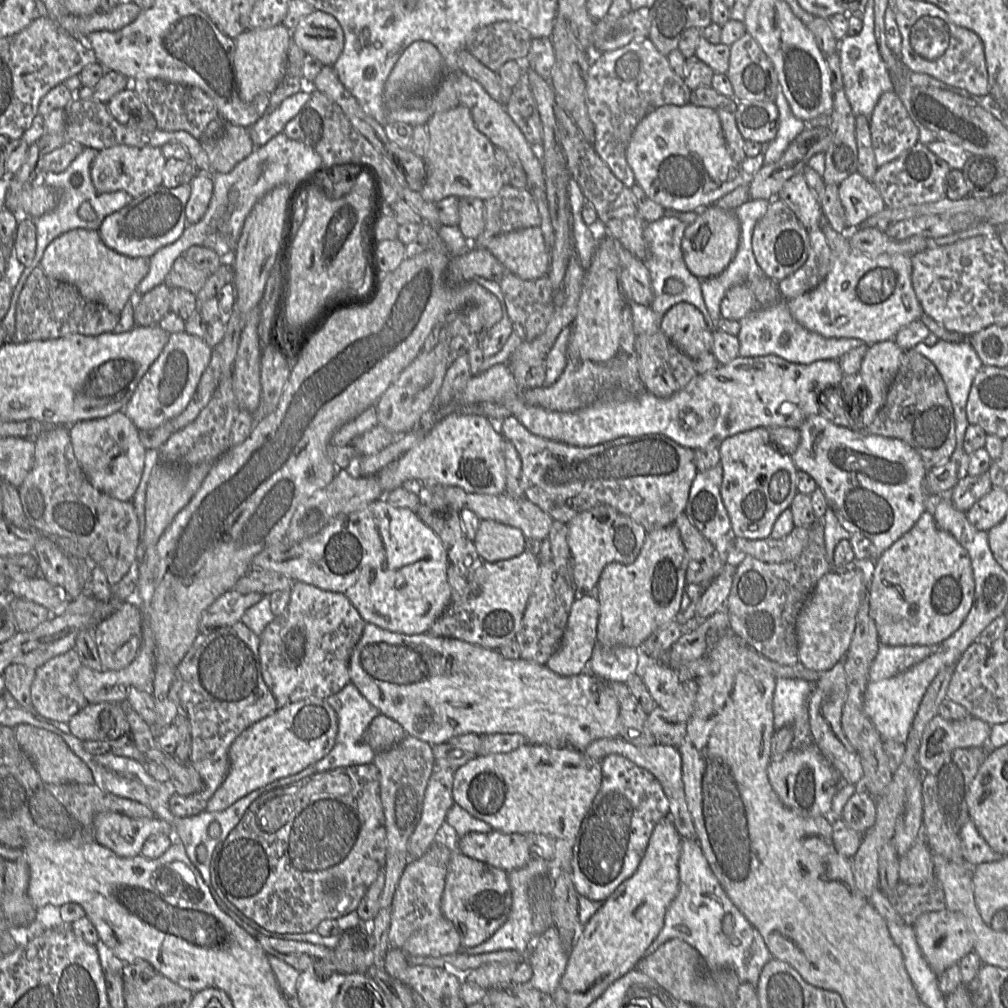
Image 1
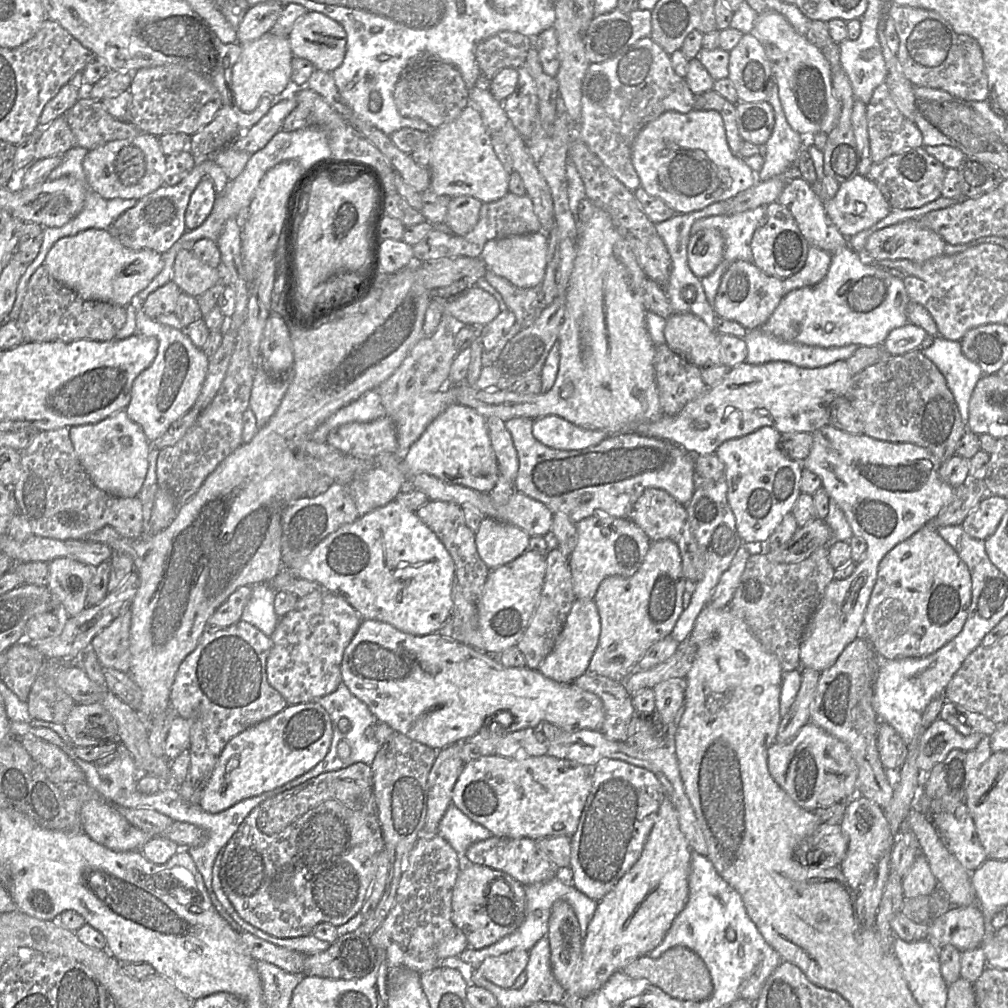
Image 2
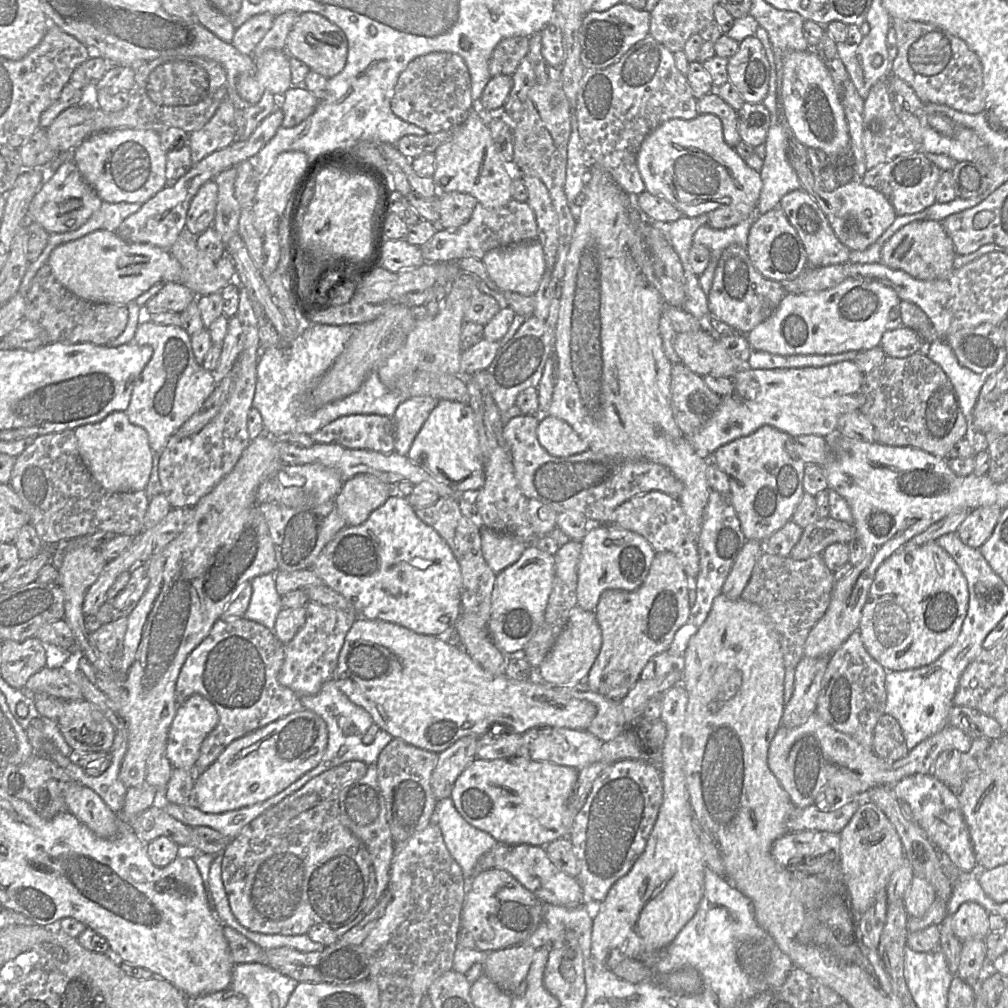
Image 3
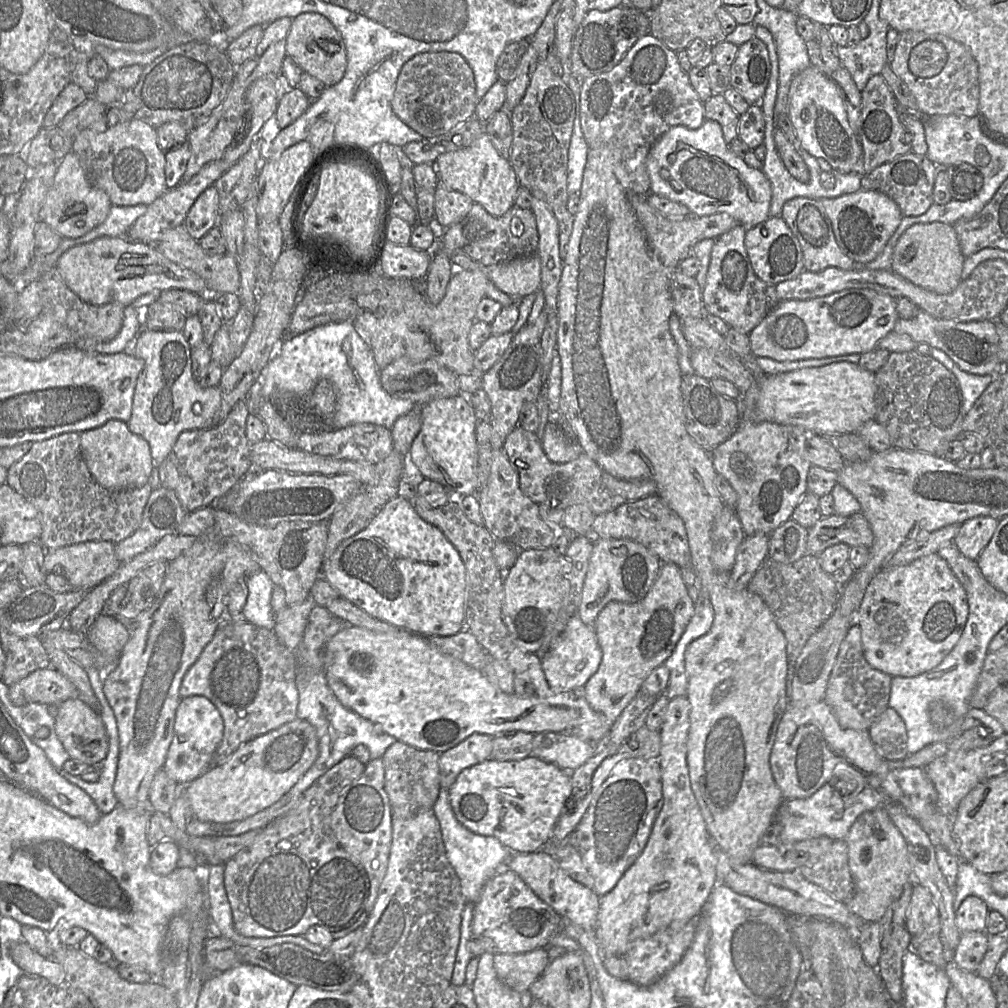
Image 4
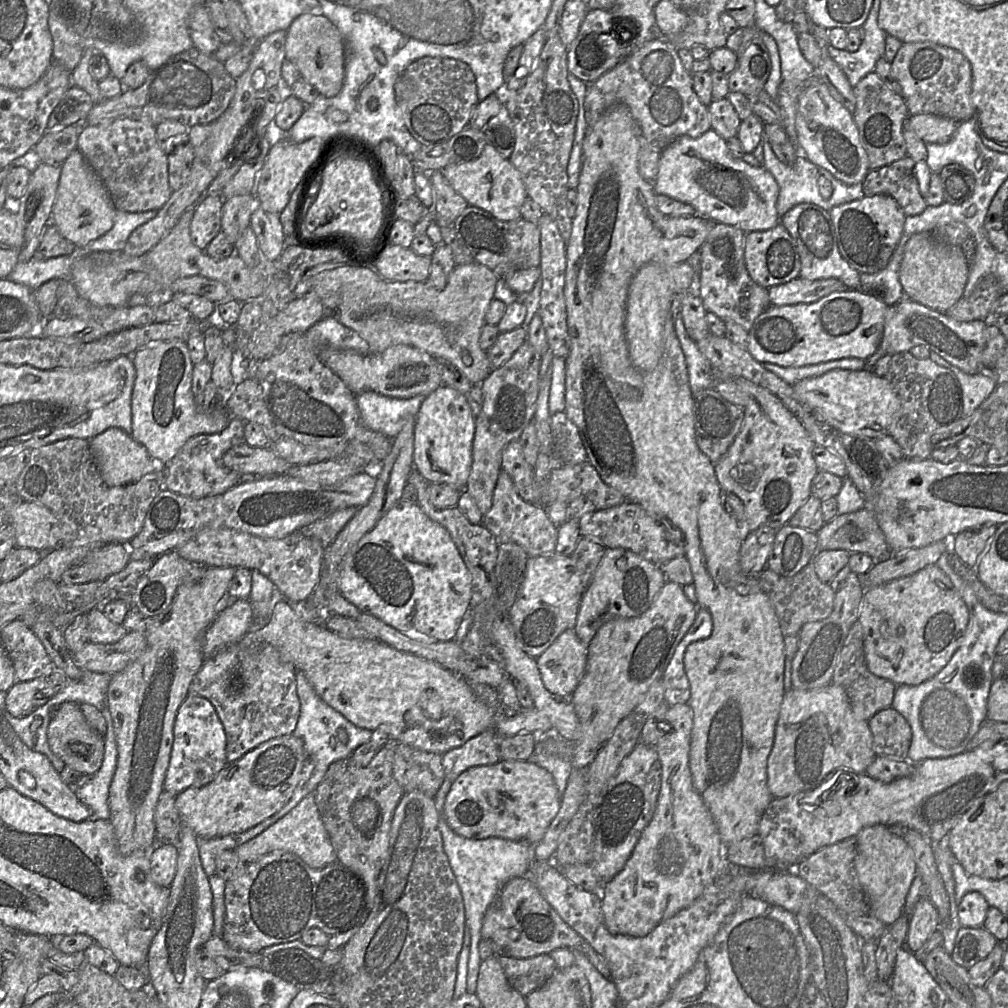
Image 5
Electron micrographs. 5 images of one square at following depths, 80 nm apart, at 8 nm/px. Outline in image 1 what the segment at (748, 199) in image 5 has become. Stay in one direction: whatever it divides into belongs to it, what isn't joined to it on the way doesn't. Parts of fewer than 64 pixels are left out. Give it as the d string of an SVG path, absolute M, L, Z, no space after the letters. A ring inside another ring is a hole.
M690 103L664 105L647 114L632 133L626 160L649 199L679 212L699 211L751 179L731 158L717 113Z

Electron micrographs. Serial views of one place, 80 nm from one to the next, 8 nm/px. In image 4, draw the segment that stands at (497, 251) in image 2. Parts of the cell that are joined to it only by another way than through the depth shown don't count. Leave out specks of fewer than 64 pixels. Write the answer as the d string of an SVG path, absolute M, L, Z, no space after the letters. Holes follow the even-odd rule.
M536 253L500 262L484 269L498 289L516 300L540 289L541 262Z

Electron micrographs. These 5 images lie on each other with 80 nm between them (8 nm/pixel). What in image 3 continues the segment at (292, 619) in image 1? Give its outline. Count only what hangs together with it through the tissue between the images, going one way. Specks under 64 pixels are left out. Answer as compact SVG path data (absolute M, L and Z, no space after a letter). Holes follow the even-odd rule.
M310 600L304 607L305 623L291 641L283 644L284 661L278 674L279 683L291 689L299 698L317 694L326 681L332 680L345 637L358 615Z

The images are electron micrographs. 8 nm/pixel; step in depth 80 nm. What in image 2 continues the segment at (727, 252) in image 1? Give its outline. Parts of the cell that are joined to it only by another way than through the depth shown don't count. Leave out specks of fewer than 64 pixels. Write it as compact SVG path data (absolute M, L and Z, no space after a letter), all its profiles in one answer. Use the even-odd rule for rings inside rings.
M704 229L691 234L687 262L693 274L700 279L711 274L721 262L724 248L723 236L716 229Z

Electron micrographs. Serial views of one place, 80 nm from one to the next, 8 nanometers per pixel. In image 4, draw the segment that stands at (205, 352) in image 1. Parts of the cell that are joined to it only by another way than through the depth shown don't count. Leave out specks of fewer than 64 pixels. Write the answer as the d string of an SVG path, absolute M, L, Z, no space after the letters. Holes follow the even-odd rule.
M142 328L130 351L144 361L144 367L136 381L127 425L132 433L148 442L153 461L161 464L181 432L207 429L220 423L220 388L203 387L194 379L192 349L182 331Z

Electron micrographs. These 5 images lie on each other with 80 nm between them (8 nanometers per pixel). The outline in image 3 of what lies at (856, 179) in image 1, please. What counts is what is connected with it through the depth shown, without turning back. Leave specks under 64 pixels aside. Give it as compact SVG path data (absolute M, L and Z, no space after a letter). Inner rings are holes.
M789 159L802 189L819 205L832 230L840 242L850 250L863 251L875 243L894 222L897 213L890 201L875 188L866 186L861 180L853 180L828 192L814 180L809 165L799 159Z

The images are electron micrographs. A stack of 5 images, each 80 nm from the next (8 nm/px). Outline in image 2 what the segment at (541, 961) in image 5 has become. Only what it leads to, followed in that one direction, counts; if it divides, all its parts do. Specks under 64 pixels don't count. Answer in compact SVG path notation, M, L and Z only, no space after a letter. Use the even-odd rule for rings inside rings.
M514 950L498 956L486 958L476 967L476 973L498 987L512 988L518 976L525 971L529 952Z

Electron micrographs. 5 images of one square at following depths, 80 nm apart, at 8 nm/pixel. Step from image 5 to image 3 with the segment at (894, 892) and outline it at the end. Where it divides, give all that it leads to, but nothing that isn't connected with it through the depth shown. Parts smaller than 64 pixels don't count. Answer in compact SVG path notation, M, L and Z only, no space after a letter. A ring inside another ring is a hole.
M864 799L849 823L840 832L840 864L843 872L844 884L851 900L851 906L860 915L873 903L877 894L885 889L892 874L906 860L903 845L899 835L885 813L872 801Z

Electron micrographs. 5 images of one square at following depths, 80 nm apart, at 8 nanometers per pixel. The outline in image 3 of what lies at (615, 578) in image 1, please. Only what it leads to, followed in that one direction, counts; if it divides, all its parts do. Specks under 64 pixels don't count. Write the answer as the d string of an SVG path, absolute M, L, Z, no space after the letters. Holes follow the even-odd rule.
M657 552L642 585L631 592L605 590L595 608L602 644L585 682L591 690L621 702L636 682L647 662L667 651L675 633L690 615L687 575L671 552Z

